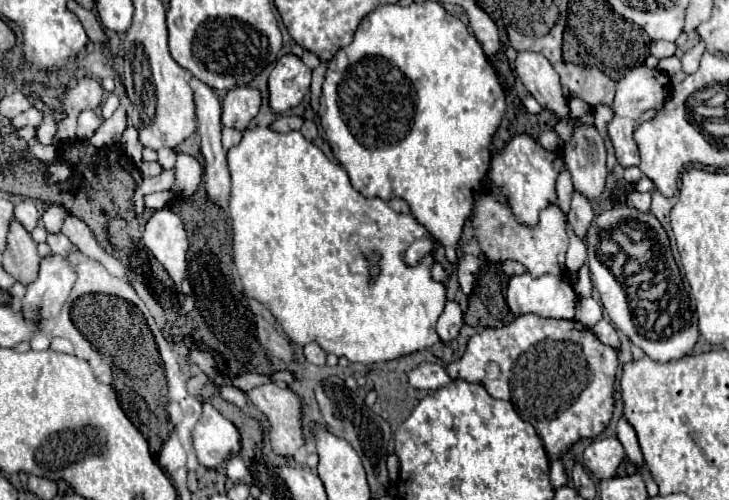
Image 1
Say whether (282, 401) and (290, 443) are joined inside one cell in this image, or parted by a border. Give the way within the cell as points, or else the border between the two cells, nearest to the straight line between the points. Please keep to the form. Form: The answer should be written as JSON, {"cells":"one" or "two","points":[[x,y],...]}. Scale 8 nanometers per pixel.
{"cells":"one","points":[[280,422]]}

